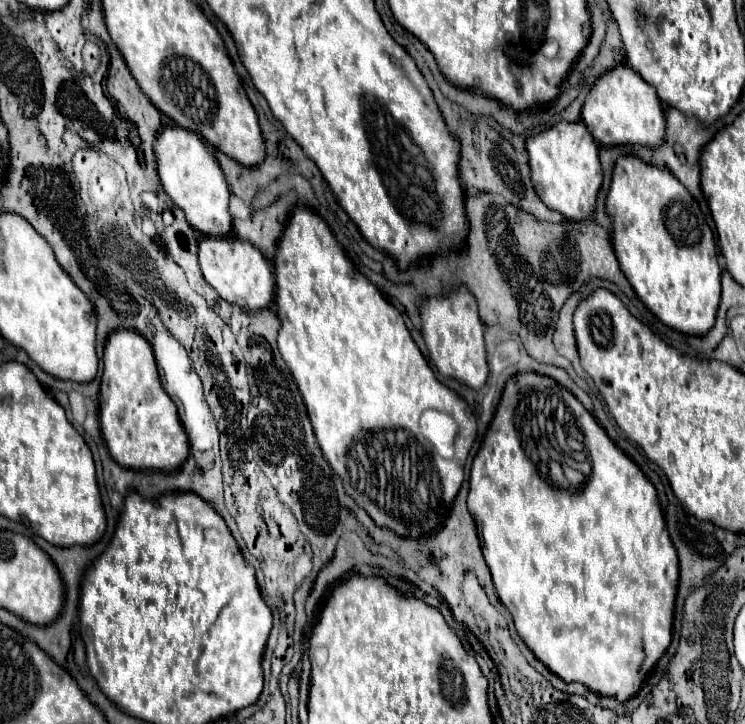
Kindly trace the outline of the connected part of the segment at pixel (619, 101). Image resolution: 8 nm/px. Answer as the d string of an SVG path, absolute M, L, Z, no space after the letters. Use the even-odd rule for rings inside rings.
M617 66L605 72L595 82L583 104L581 120L601 146L639 144L655 148L655 144L663 144L665 114L655 94L655 88L651 88L651 84L641 80L641 76L629 66Z

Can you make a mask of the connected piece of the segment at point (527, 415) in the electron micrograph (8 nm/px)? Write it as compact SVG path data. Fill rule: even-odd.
M533 372L517 374L507 382L479 452L481 452L477 456L479 460L473 460L471 466L471 480L469 480L471 488L469 488L467 502L471 514L475 516L477 528L481 532L483 556L491 570L495 592L503 602L503 606L513 616L519 636L525 640L527 648L563 682L567 684L579 682L599 696L617 698L617 702L631 700L639 692L645 676L655 668L661 654L671 644L675 588L679 584L679 564L675 556L675 546L671 544L663 520L663 512L657 500L657 490L639 470L639 466L613 444L613 440L591 416L591 412L587 412L585 406L567 388L563 388L549 376L541 376Z

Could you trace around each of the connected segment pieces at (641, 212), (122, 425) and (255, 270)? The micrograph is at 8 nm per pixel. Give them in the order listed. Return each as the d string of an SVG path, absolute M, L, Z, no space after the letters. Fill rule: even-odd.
M621 156L613 170L607 210L613 218L613 248L617 260L641 302L669 328L691 336L703 336L703 332L715 322L715 312L719 308L721 268L713 232L695 198L683 188L673 172L645 164L635 156Z
M119 330L105 346L99 422L113 460L123 468L173 472L189 456L189 440L173 400L163 392L151 344L135 330Z
M207 236L199 242L199 264L205 280L217 290L217 294L241 306L243 310L257 312L271 304L275 296L275 276L271 262L245 240L239 238L215 238Z

